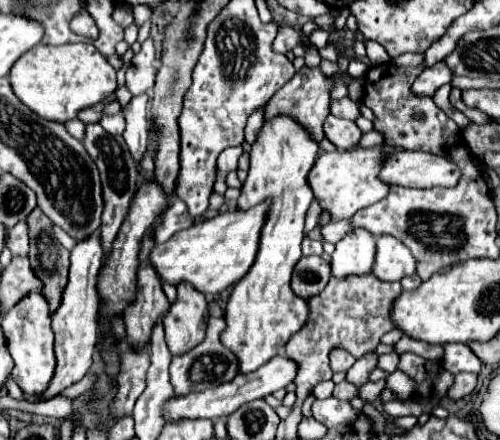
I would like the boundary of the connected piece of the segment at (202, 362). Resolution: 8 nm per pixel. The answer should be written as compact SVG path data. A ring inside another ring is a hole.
M210 318L208 334L204 342L194 346L188 354L180 358L172 358L170 364L170 382L178 396L186 396L186 392L202 392L206 388L216 388L222 382L230 382L238 374L238 358L220 342L220 334L224 330L224 318Z

